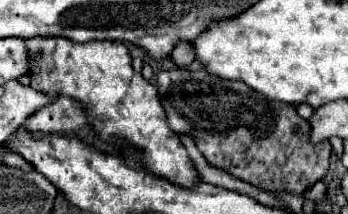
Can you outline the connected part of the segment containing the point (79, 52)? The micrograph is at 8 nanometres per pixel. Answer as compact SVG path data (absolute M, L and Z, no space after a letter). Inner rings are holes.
M27 37L25 45L31 57L29 79L33 89L51 95L69 95L87 105L95 133L103 141L121 137L133 147L143 149L145 157L141 165L147 171L179 185L195 185L195 181L199 181L193 161L179 143L177 133L173 133L165 121L155 85L133 71L131 55L123 41L75 43L65 37Z

